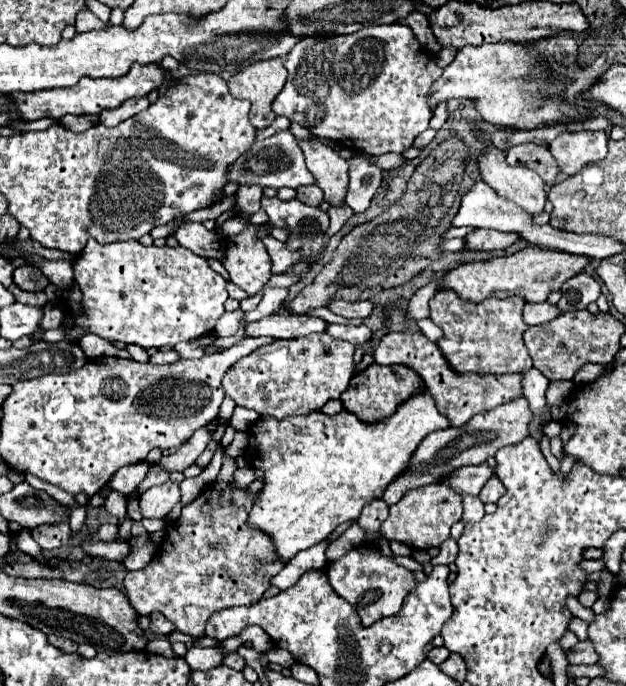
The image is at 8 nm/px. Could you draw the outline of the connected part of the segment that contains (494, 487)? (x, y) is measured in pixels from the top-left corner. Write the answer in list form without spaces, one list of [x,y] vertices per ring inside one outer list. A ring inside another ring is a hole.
[[[492,476],[492,478],[484,484],[484,488],[480,490],[478,498],[480,498],[482,502],[496,502],[502,494],[504,494],[504,484],[502,484],[496,476]]]

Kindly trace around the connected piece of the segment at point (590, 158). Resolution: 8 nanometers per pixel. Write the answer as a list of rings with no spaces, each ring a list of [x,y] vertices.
[[[564,130],[558,134],[556,140],[550,142],[550,154],[556,158],[558,168],[574,176],[584,166],[594,164],[602,160],[608,154],[608,138],[604,132],[592,132],[592,130]]]

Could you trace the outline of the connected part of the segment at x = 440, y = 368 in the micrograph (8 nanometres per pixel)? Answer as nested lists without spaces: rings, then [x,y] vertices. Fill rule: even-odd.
[[[402,330],[402,332],[388,332],[382,342],[376,346],[374,354],[376,364],[392,366],[392,364],[404,364],[420,374],[424,384],[428,386],[430,394],[436,398],[436,406],[440,412],[448,416],[452,426],[464,426],[474,414],[482,410],[490,410],[494,406],[500,406],[512,398],[518,398],[522,394],[522,374],[500,374],[500,376],[478,376],[478,374],[458,374],[454,372],[448,362],[444,360],[440,348],[430,342],[426,336],[414,330]]]

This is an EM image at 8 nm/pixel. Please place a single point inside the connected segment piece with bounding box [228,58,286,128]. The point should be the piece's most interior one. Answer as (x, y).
(261, 82)

